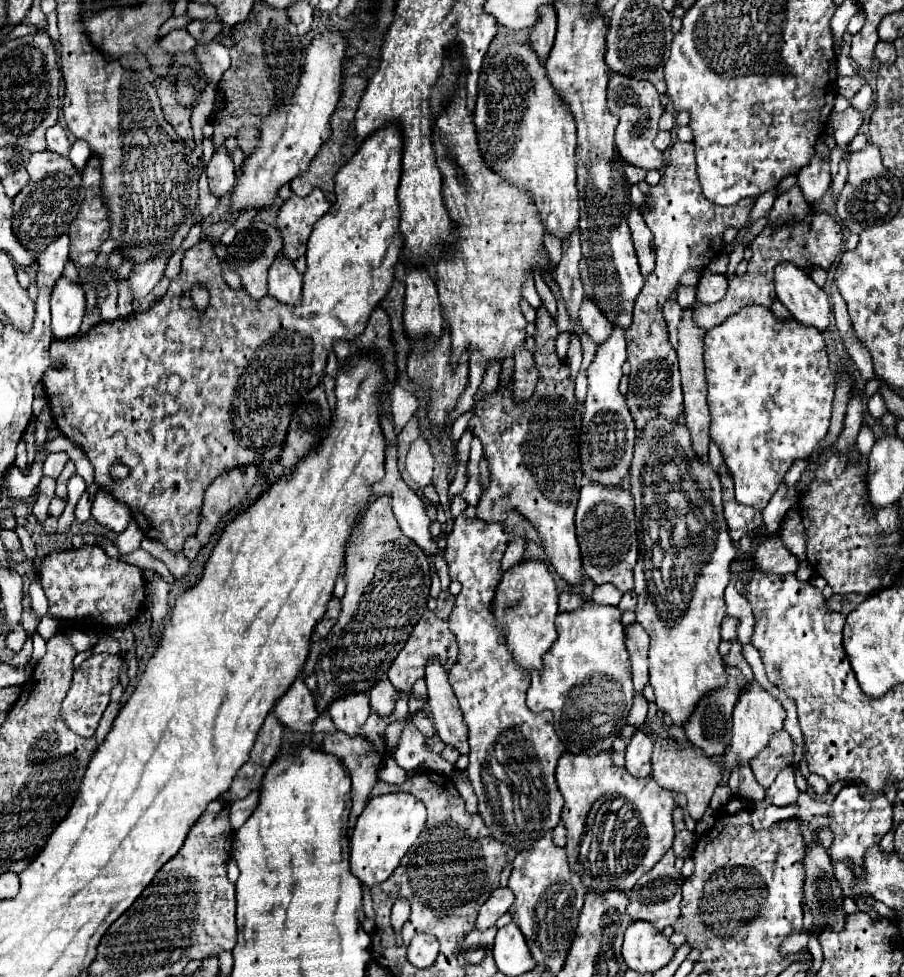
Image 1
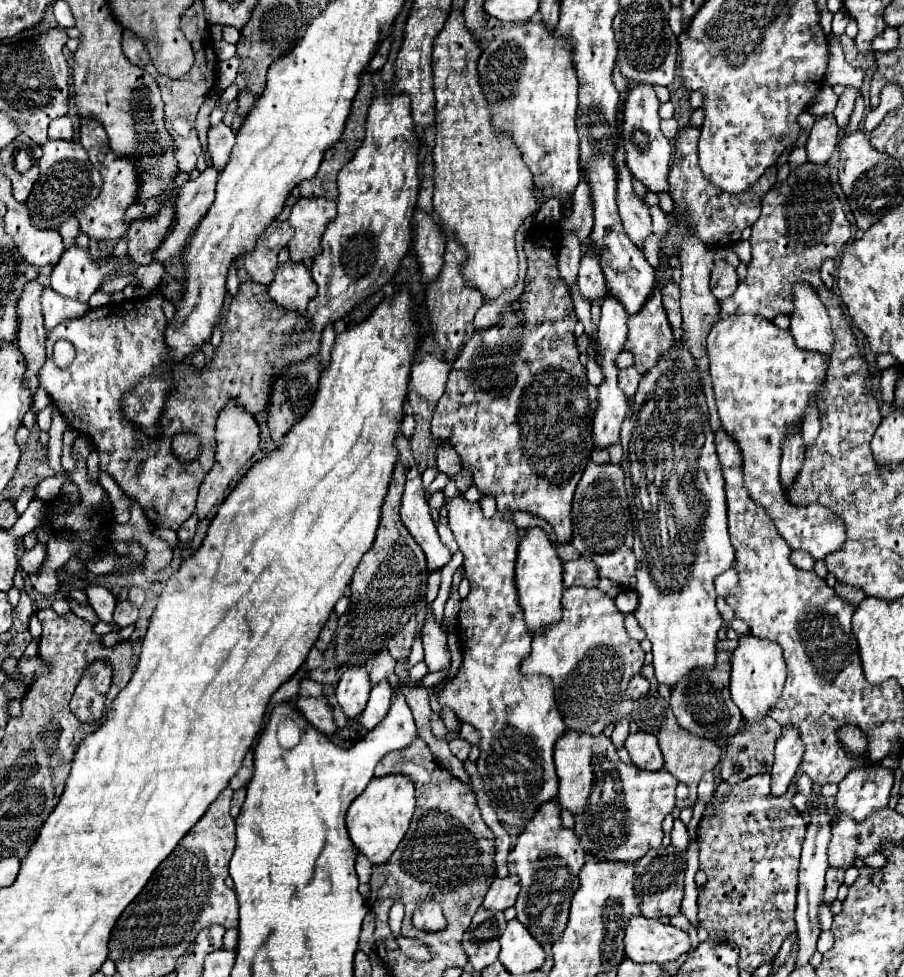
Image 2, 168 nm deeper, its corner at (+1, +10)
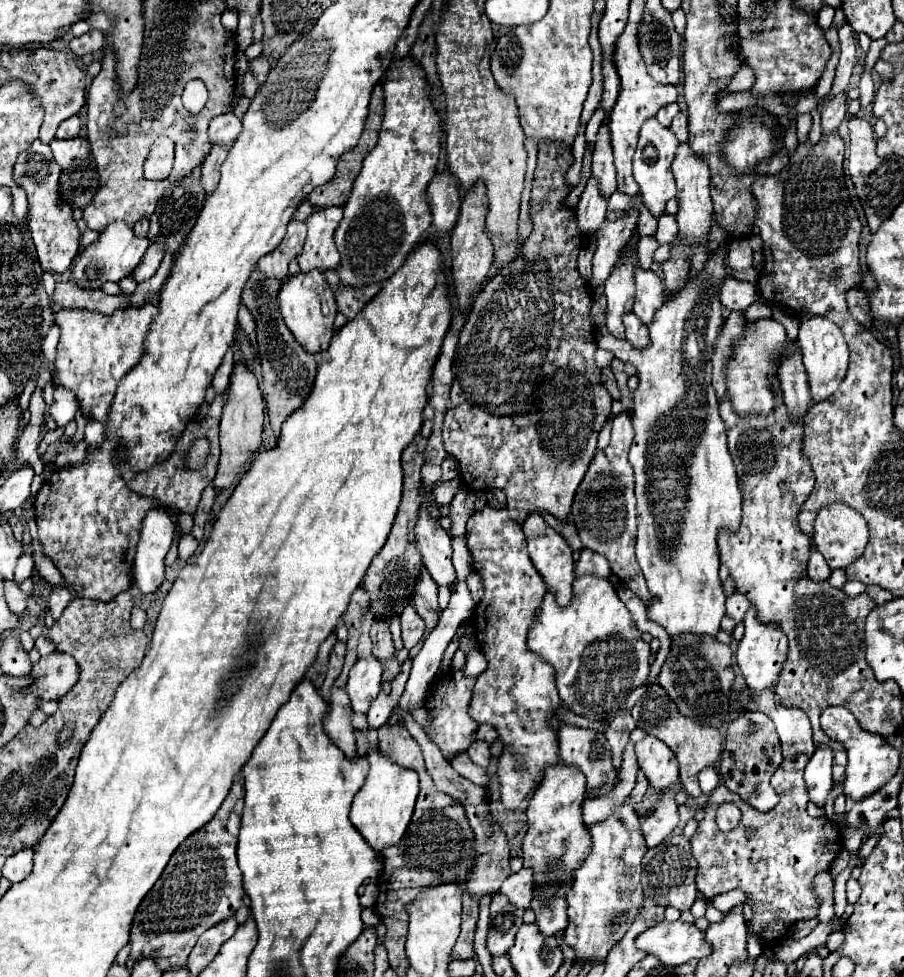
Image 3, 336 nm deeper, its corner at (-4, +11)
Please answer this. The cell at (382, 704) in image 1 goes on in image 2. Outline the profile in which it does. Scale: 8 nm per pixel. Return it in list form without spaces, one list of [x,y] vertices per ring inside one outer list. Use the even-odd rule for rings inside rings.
[[[381,650],[371,662],[371,672],[369,672],[371,682],[377,684],[381,680],[387,680],[393,674],[393,668],[395,668],[395,660],[391,658],[391,654],[387,650]]]

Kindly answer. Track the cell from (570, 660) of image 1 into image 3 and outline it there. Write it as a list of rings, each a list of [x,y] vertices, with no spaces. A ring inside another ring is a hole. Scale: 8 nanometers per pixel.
[[[584,575],[574,581],[574,597],[564,609],[556,605],[554,595],[550,591],[546,593],[538,621],[532,625],[526,645],[532,653],[536,653],[540,659],[554,667],[560,699],[570,711],[590,721],[604,721],[620,713],[632,689],[642,685],[650,673],[650,647],[640,639],[640,635],[642,633],[636,629],[628,609],[612,589],[610,581],[602,577]]]

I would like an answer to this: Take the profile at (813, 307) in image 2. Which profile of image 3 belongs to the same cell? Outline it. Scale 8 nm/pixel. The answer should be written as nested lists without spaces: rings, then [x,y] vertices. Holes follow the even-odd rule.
[[[808,317],[808,319],[800,321],[796,343],[800,347],[802,361],[804,361],[804,367],[808,373],[812,403],[830,397],[844,381],[846,367],[848,367],[848,347],[846,347],[846,341],[842,337],[842,331],[838,329],[838,325],[834,325],[826,317]]]

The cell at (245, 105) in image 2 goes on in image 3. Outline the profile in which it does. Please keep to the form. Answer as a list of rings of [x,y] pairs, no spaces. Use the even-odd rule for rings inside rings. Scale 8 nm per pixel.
[[[256,57],[256,59],[250,61],[250,69],[252,69],[252,75],[256,77],[258,85],[262,85],[262,81],[266,81],[270,67],[272,67],[272,65],[270,65],[268,59],[264,59],[264,57]]]

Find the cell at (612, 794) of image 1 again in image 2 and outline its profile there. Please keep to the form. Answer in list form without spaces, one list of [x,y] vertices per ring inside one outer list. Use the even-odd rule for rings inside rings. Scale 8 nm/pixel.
[[[575,730],[557,738],[555,766],[559,776],[557,800],[575,816],[575,832],[587,852],[599,858],[637,862],[647,850],[661,846],[661,824],[675,808],[677,780],[669,772],[649,772],[623,764],[611,738],[577,734]]]

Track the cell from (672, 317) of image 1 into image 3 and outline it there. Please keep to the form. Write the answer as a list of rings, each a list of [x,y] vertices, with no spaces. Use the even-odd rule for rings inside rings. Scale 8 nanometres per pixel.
[[[672,245],[672,257],[662,263],[662,271],[666,295],[676,295],[680,289],[684,289],[688,279],[688,249]]]

